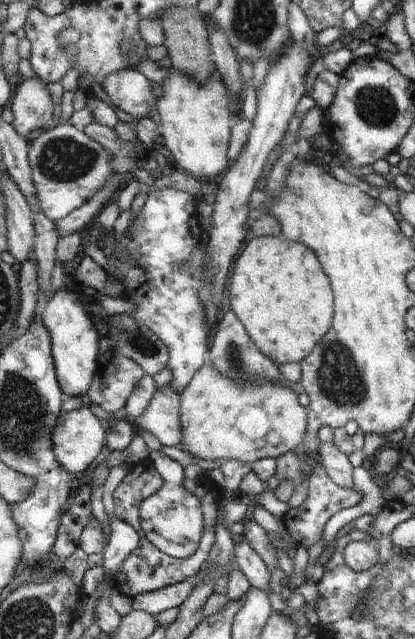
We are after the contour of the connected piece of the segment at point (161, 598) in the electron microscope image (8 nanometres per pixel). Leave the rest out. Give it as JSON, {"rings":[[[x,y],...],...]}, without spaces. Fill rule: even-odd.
{"rings":[[[206,566],[202,567],[198,575],[192,579],[134,596],[132,607],[134,610],[140,610],[153,616],[166,610],[178,609],[188,597],[193,585],[202,578],[206,578]]]}

